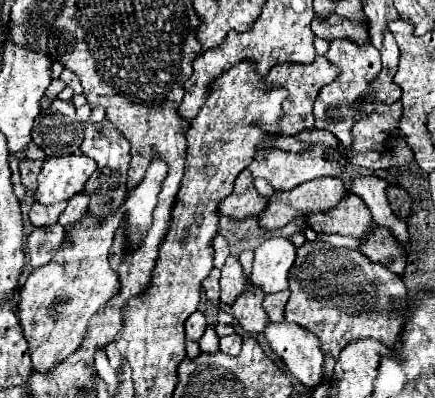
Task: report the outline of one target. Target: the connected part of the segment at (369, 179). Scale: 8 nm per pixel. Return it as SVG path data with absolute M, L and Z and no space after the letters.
M370 174L370 176L356 176L352 180L350 192L360 196L366 202L366 206L370 208L370 212L374 216L374 222L378 226L386 226L388 230L392 230L392 234L400 242L408 242L406 220L398 218L390 210L390 204L388 204L388 198L386 198L386 188L388 188L388 182L384 178L376 176L376 174Z

